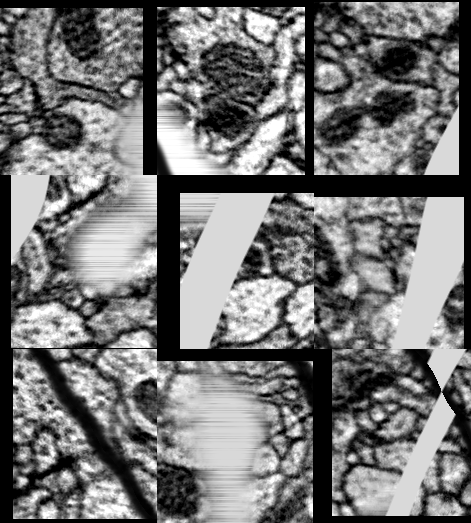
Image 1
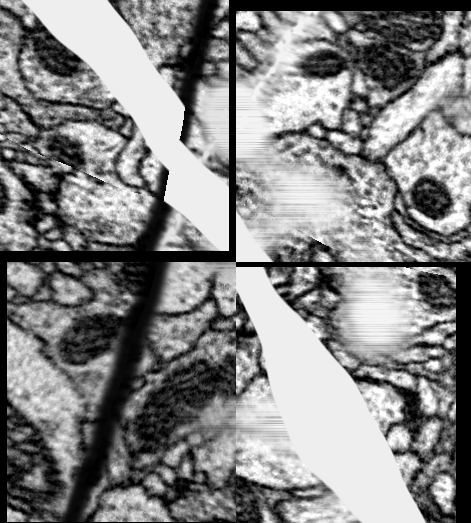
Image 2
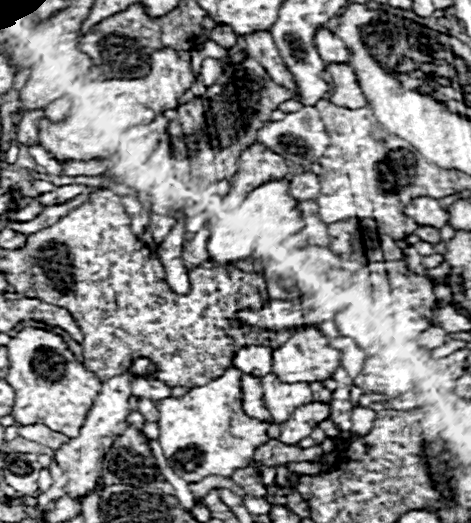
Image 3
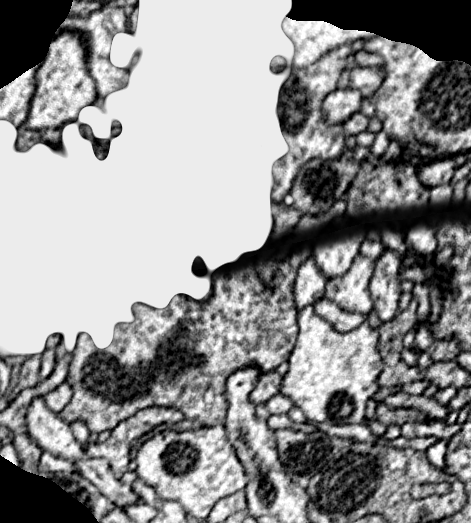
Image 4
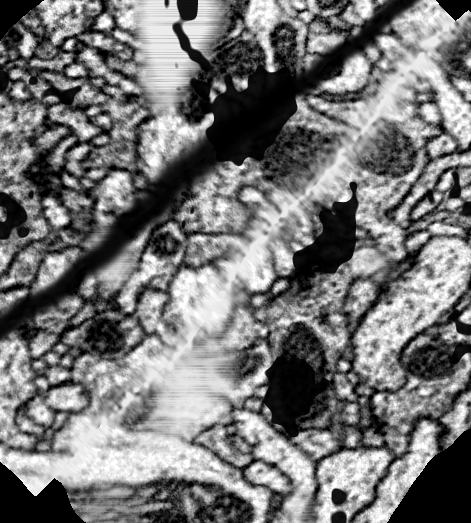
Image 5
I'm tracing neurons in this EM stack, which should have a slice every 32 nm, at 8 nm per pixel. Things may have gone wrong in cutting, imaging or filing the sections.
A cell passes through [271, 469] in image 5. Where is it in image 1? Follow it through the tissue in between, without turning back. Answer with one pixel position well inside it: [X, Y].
[376, 274]

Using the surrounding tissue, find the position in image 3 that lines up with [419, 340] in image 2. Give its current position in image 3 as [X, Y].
[65, 204]

